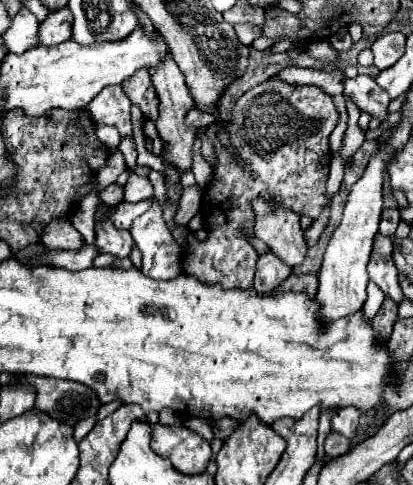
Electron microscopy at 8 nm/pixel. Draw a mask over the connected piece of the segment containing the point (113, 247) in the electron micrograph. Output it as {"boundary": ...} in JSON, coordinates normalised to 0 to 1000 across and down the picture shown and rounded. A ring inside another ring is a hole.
{"boundary":[[[276,429],[257,441],[247,458],[232,462],[232,507],[252,524],[271,524],[281,532],[310,532],[320,520],[320,487],[310,474],[286,474],[271,462],[271,437]]]}

